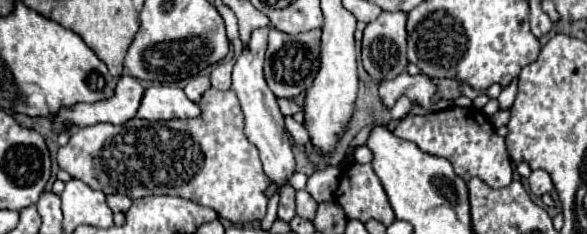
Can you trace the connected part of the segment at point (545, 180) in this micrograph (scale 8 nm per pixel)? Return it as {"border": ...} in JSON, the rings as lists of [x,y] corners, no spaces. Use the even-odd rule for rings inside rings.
{"border":[[[534,170],[528,178],[530,182],[530,190],[536,194],[536,196],[542,196],[542,194],[548,194],[554,190],[554,184],[552,184],[552,178],[548,172],[544,170]]]}

